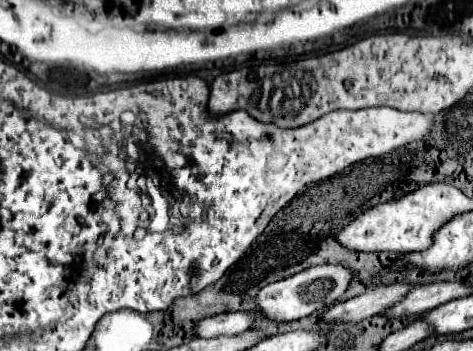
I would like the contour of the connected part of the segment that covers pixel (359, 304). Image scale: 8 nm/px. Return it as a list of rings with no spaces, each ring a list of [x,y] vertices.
[[[393,281],[393,283],[379,283],[371,289],[367,289],[363,295],[353,297],[349,301],[337,303],[331,309],[325,311],[323,321],[325,323],[335,323],[335,321],[363,321],[371,315],[377,315],[393,305],[397,305],[407,293],[417,287],[417,283],[409,281]]]

